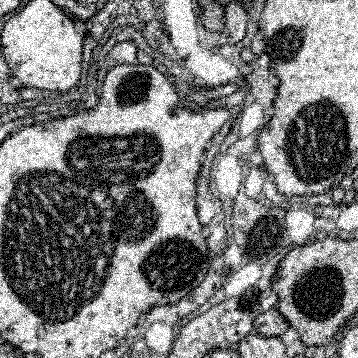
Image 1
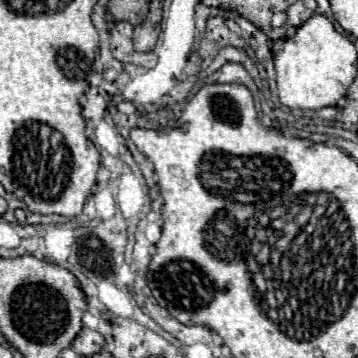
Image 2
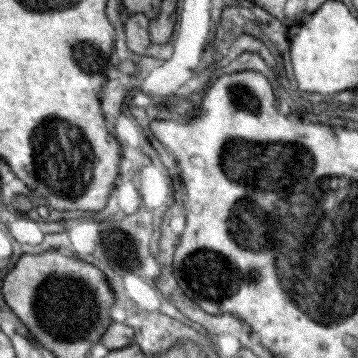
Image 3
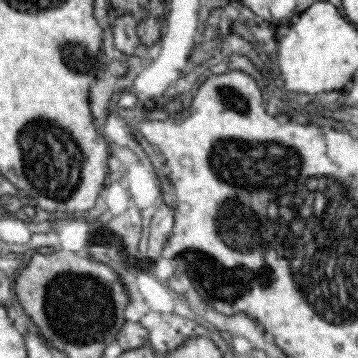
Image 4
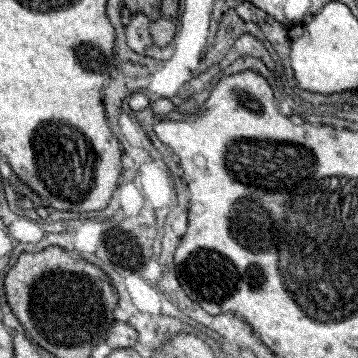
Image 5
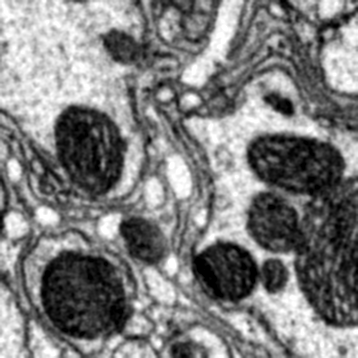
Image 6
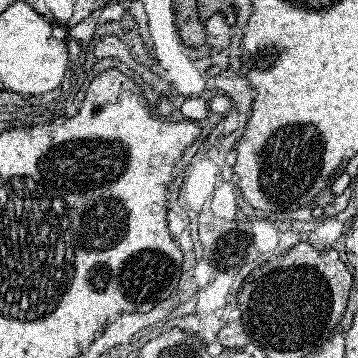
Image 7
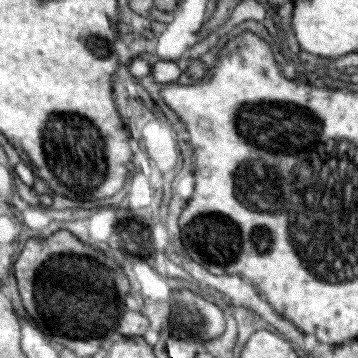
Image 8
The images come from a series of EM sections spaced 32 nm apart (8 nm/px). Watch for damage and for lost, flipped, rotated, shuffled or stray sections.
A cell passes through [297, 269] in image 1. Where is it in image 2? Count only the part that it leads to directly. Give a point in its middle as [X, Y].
[39, 306]

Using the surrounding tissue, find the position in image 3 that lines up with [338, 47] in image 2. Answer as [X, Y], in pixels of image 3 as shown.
[353, 30]

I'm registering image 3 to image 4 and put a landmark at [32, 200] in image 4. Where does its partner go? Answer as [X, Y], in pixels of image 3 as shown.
[45, 200]

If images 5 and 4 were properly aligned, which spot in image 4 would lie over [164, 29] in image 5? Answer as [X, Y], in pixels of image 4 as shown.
[151, 29]

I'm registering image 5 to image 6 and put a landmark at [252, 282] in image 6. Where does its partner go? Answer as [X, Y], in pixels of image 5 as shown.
[235, 285]

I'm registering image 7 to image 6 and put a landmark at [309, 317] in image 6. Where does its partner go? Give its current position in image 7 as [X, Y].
[63, 317]

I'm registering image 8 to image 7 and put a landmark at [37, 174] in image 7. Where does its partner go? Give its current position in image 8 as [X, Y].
[323, 136]

